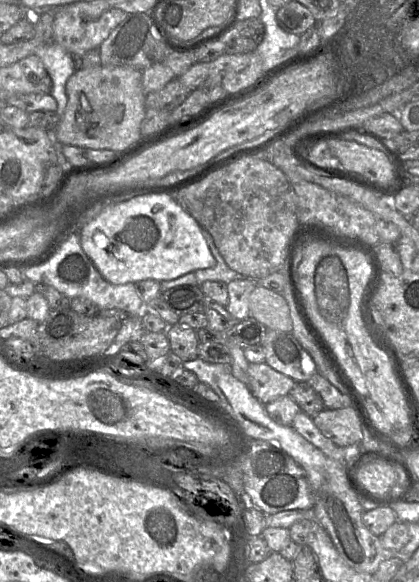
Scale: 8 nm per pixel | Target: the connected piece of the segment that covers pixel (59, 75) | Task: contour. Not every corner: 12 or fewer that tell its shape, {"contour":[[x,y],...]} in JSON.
{"contour":[[57,43],[34,55],[52,80],[50,95],[61,118],[67,106],[66,83],[77,70],[76,60]]}

